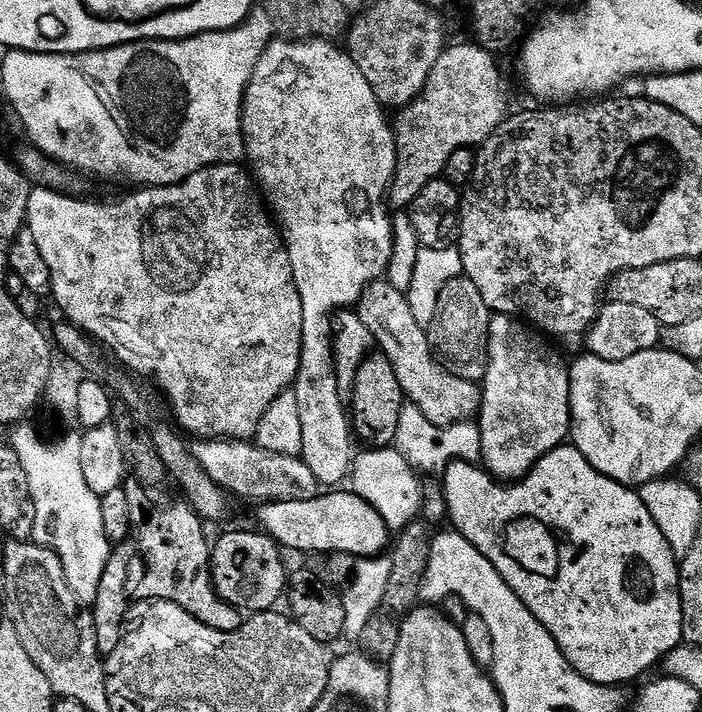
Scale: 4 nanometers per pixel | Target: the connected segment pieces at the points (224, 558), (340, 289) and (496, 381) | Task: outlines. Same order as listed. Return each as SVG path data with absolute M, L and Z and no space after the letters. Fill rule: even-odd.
M263 531L256 532L228 532L220 541L215 541L212 550L212 577L216 585L217 594L226 603L243 610L248 614L259 614L277 607L280 595L285 595L290 584L290 572L284 569L284 556L281 545Z
M340 62L338 72L336 72L334 80L330 80L330 84L322 84L320 88L312 88L314 94L294 94L292 98L290 96L282 98L280 92L276 92L276 90L272 94L264 92L264 88L258 90L260 82L253 82L252 80L248 86L254 86L254 88L248 88L247 92L244 93L244 115L242 117L242 131L246 137L246 156L249 161L252 159L253 169L251 168L251 171L258 181L259 187L266 193L267 203L270 205L271 211L282 229L284 244L288 248L290 266L294 274L294 282L298 286L298 294L302 298L302 314L304 315L302 338L304 339L304 345L302 346L302 358L300 359L300 374L296 378L294 391L302 414L302 459L308 463L310 470L314 470L314 474L319 478L321 485L324 486L343 485L349 479L354 457L354 449L352 450L354 428L350 423L350 412L346 407L346 396L341 389L340 379L337 376L334 355L334 317L341 310L348 310L359 305L360 299L367 292L368 287L383 281L387 277L384 275L387 274L388 267L392 264L392 220L388 217L390 208L386 201L390 196L392 178L396 174L396 133L390 120L384 117L385 109L380 103L380 97L374 94L371 79L362 74L362 70L357 64L348 66L348 63ZM332 128L336 128L336 144L332 144Z
M492 317L488 372L482 381L482 411L478 416L478 427L483 463L491 475L504 482L515 482L527 476L547 452L561 447L570 436L570 364L547 342L539 331L517 317Z

